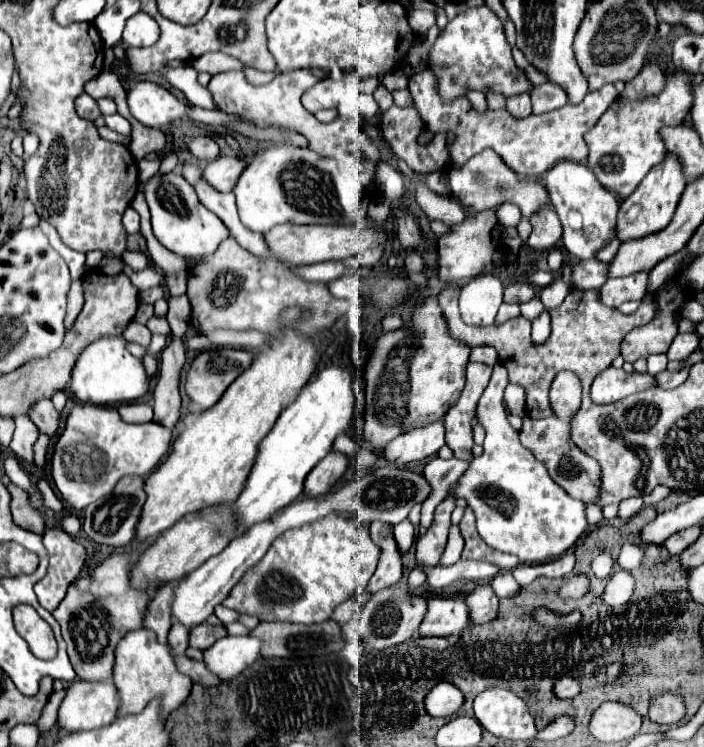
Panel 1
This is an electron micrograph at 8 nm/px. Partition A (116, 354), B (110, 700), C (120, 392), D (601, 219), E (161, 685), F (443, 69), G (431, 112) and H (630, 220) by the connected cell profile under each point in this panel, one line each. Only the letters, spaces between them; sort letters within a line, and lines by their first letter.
A C
B
D
E
F
G
H

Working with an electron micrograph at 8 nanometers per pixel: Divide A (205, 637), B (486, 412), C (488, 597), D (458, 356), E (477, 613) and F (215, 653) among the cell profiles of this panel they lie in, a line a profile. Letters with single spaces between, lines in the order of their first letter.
A
B
C E
D
F

